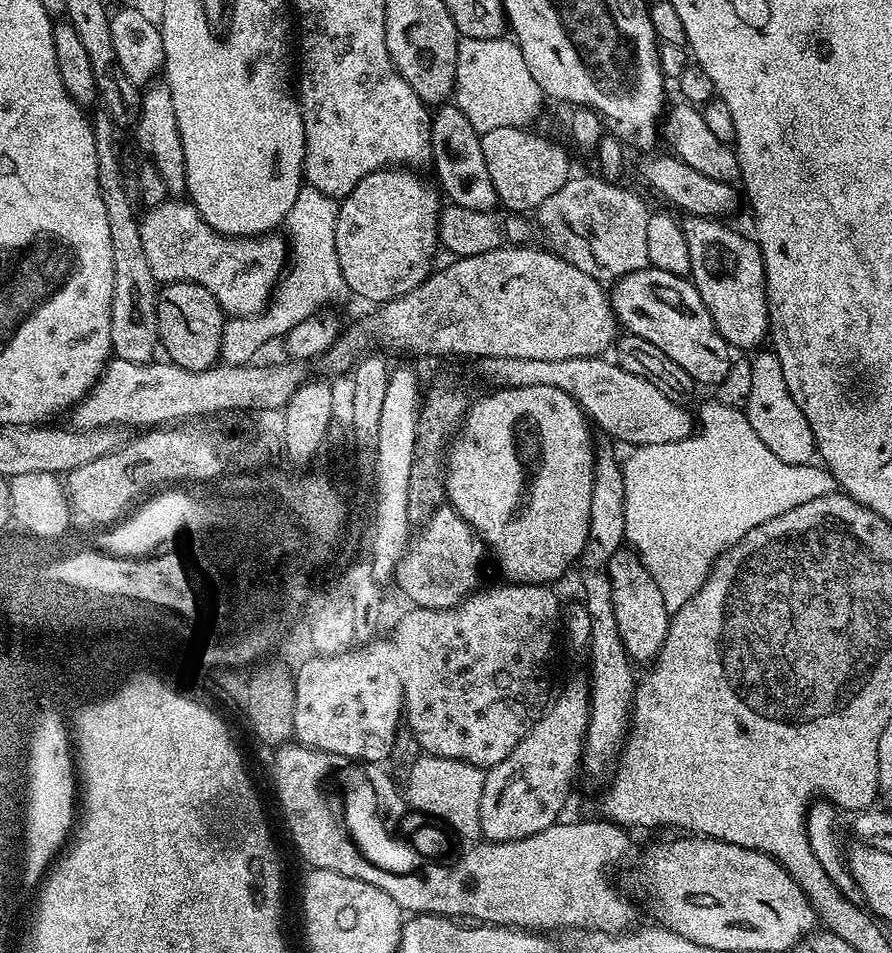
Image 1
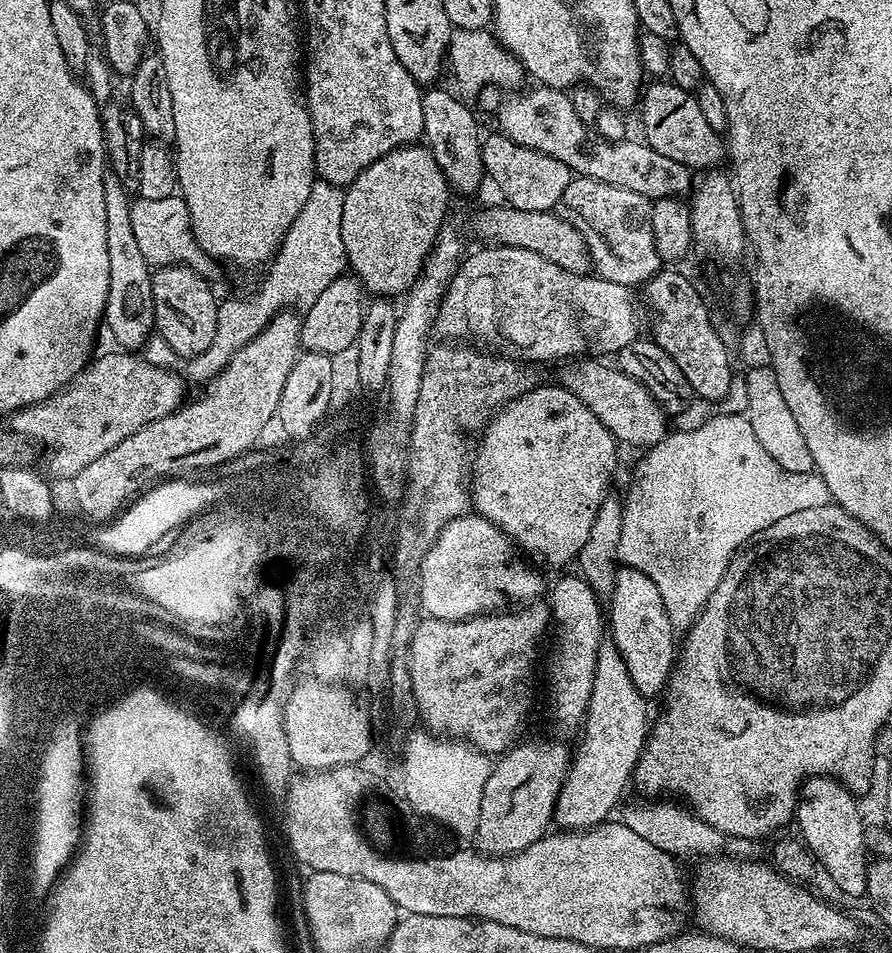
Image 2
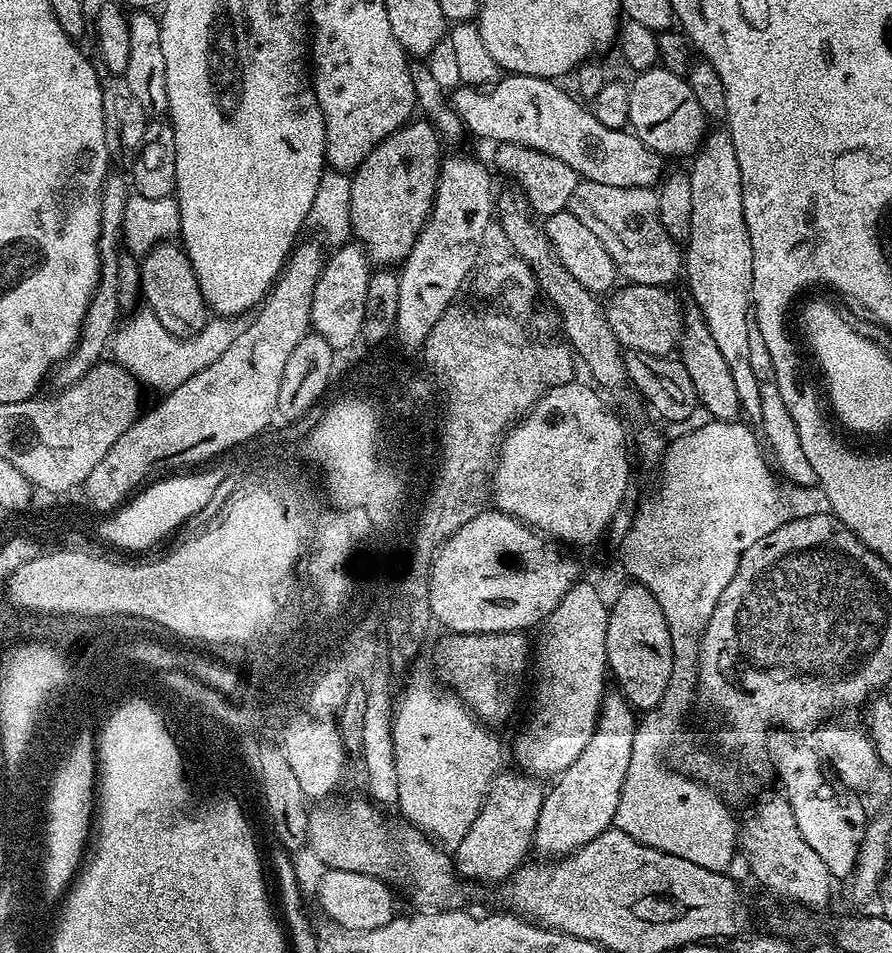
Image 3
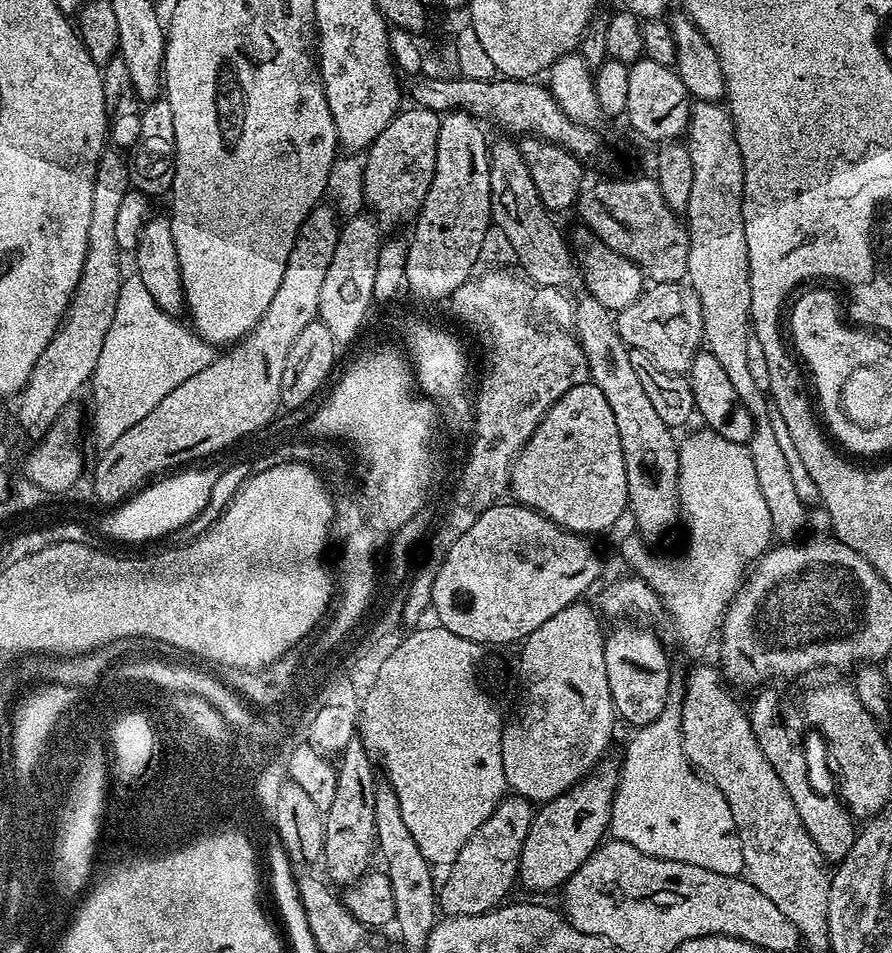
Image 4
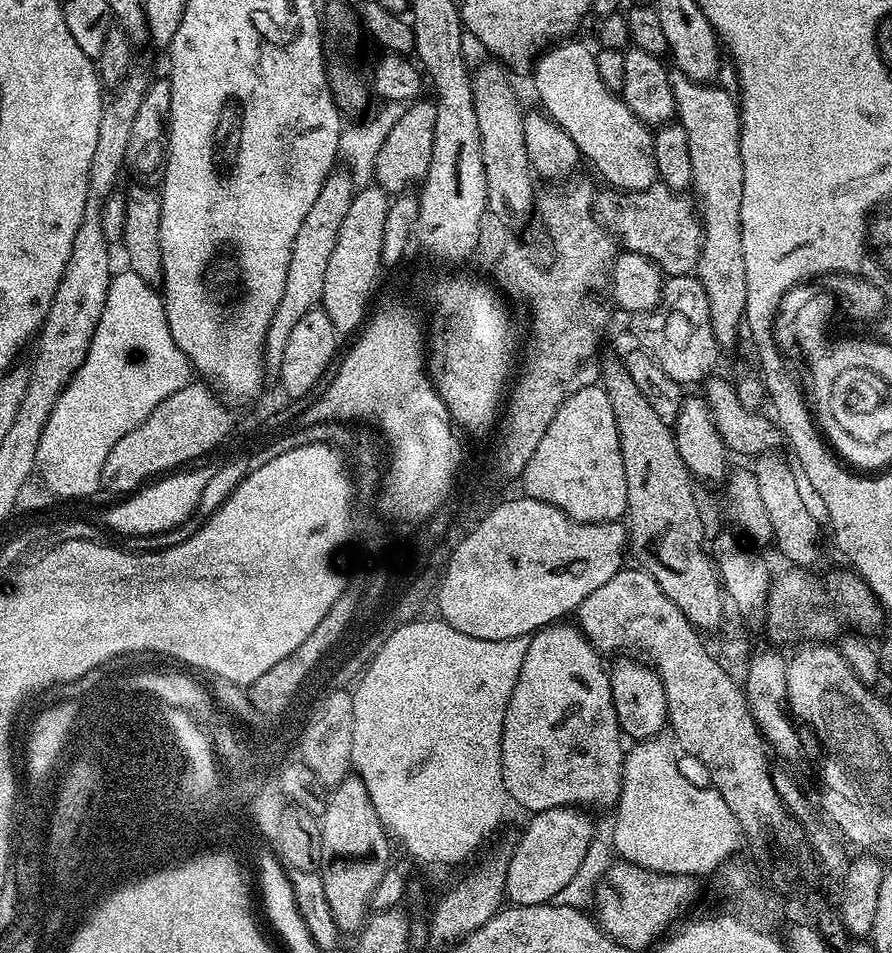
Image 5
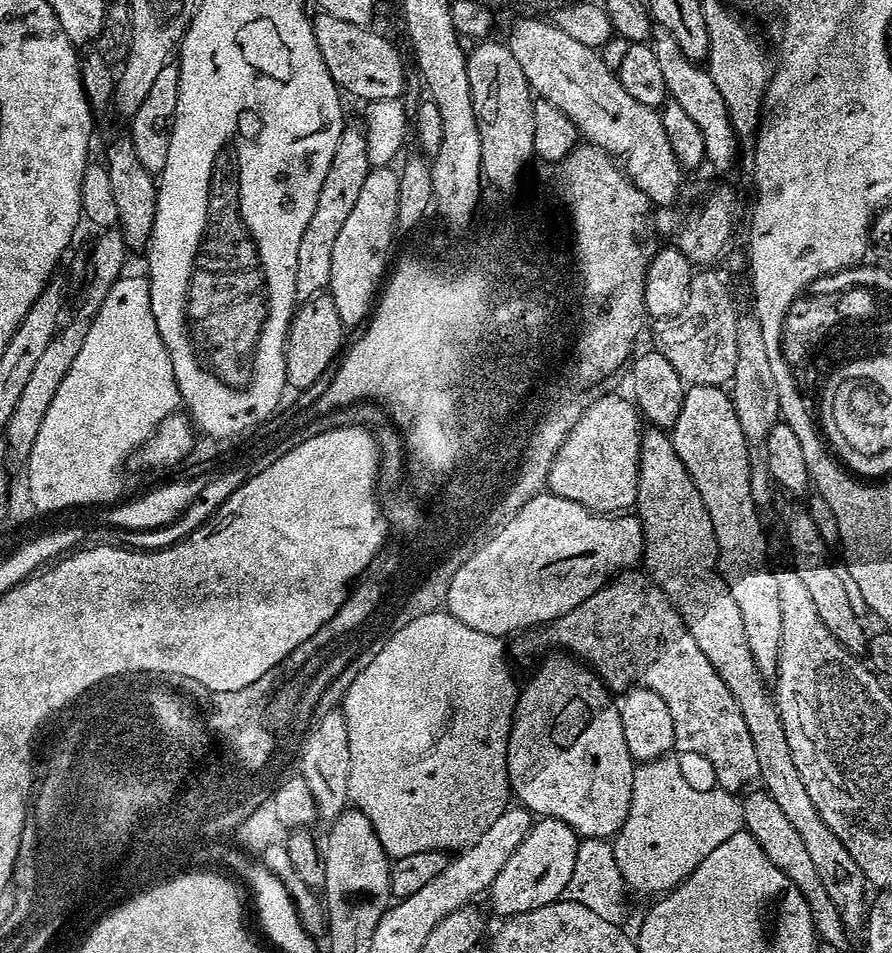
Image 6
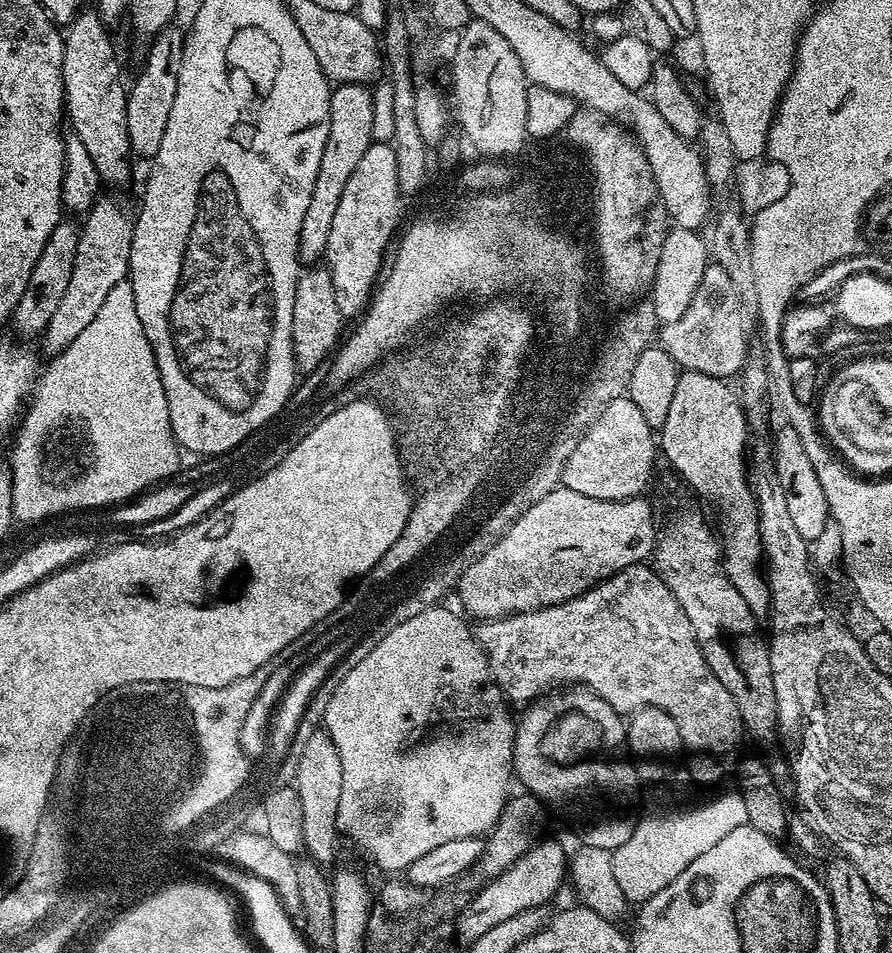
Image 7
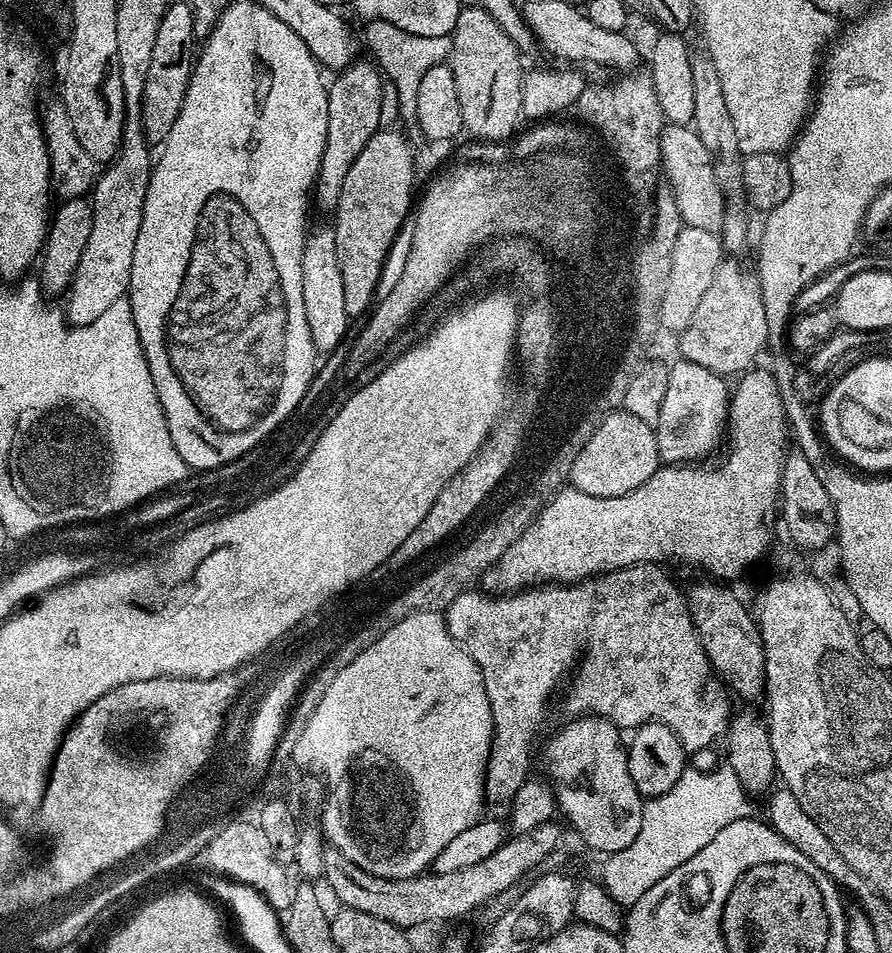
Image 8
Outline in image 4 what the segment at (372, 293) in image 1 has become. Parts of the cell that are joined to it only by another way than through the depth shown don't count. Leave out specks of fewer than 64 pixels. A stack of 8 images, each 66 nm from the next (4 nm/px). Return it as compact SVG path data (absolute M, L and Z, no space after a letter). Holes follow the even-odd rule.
M405 107L396 113L390 126L386 126L386 130L382 130L382 134L378 134L367 148L364 156L364 204L372 207L371 215L381 225L411 221L424 204L430 182L434 182L440 117L441 113L434 110Z

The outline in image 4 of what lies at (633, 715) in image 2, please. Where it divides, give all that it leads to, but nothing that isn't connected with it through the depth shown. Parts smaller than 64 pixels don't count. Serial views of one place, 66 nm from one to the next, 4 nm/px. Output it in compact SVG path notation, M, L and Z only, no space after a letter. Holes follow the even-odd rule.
M601 762L577 782L570 790L566 790L558 798L543 801L535 809L530 830L526 834L526 842L522 842L520 855L519 883L533 888L536 892L548 892L551 888L562 886L590 858L595 848L599 848L605 839L612 823L612 799L616 793L616 785L620 782L620 773L615 763Z

